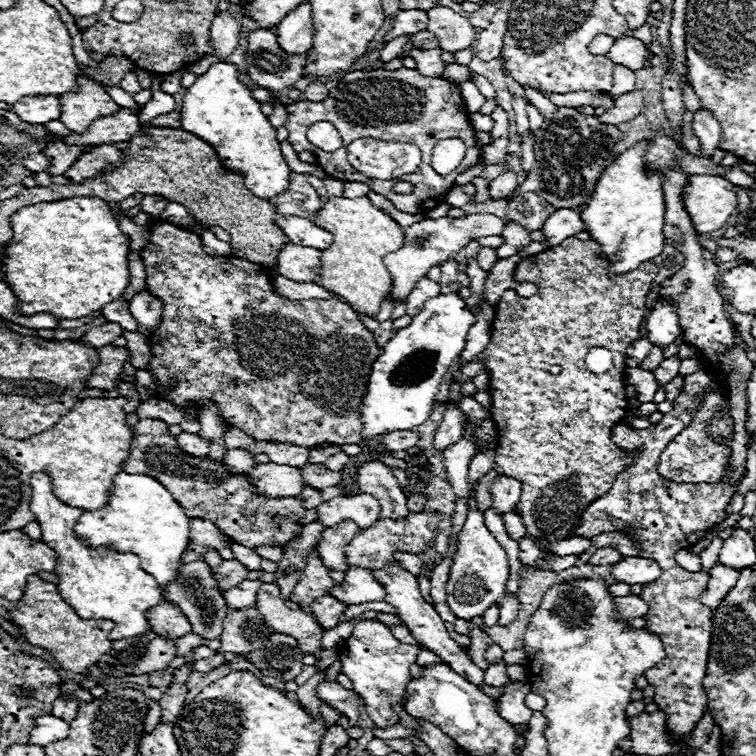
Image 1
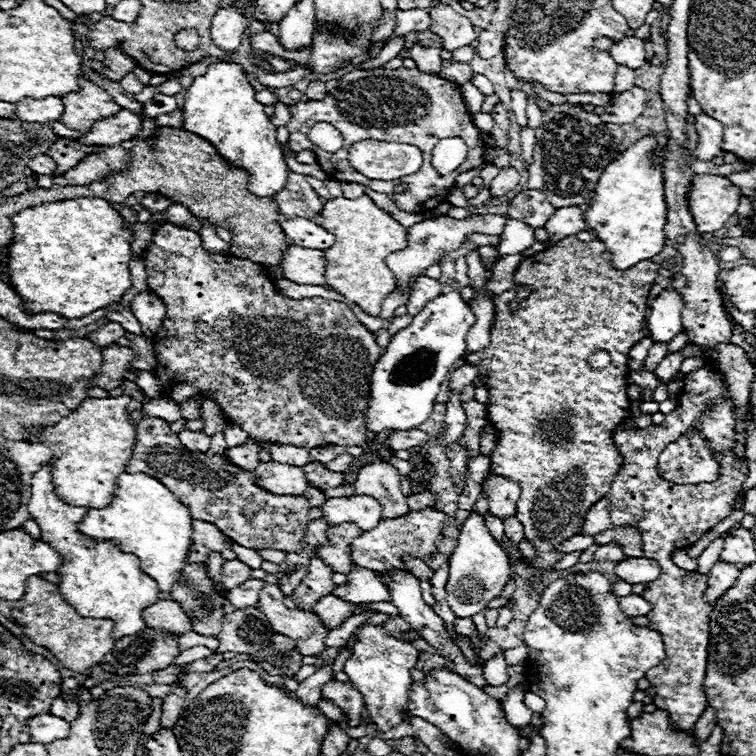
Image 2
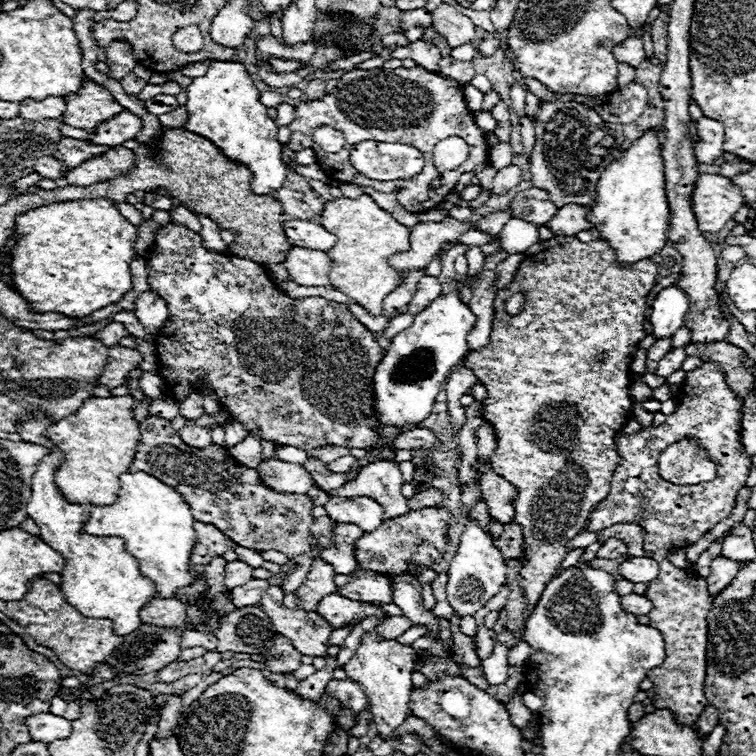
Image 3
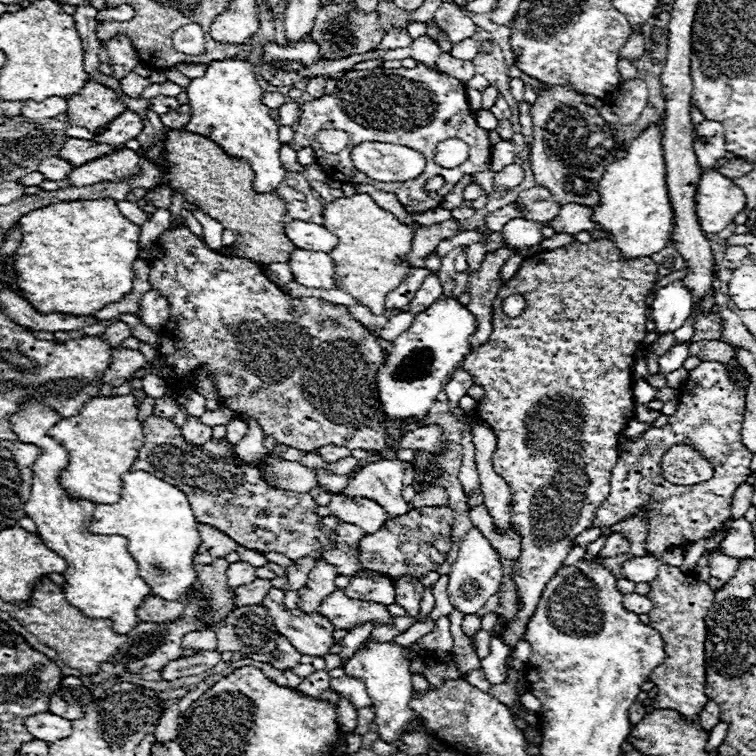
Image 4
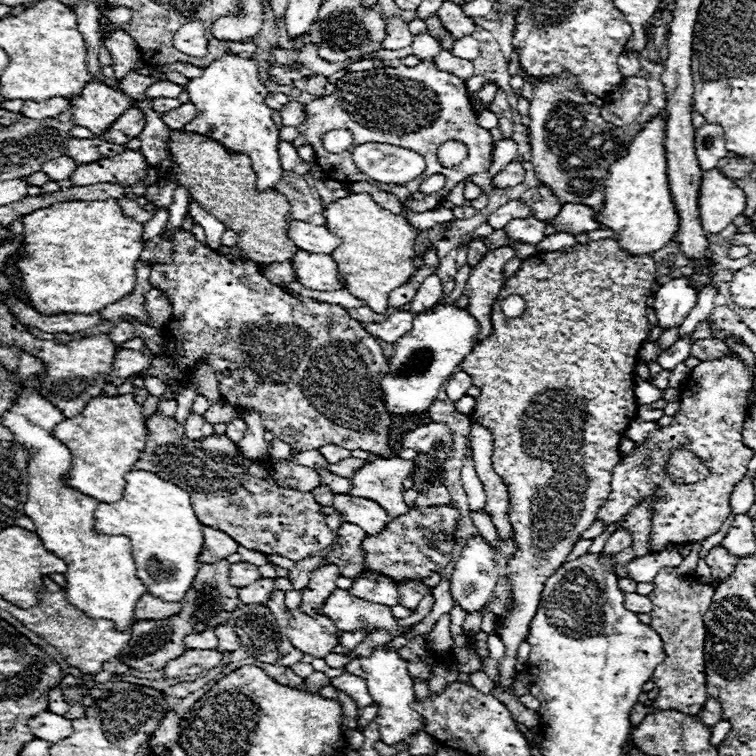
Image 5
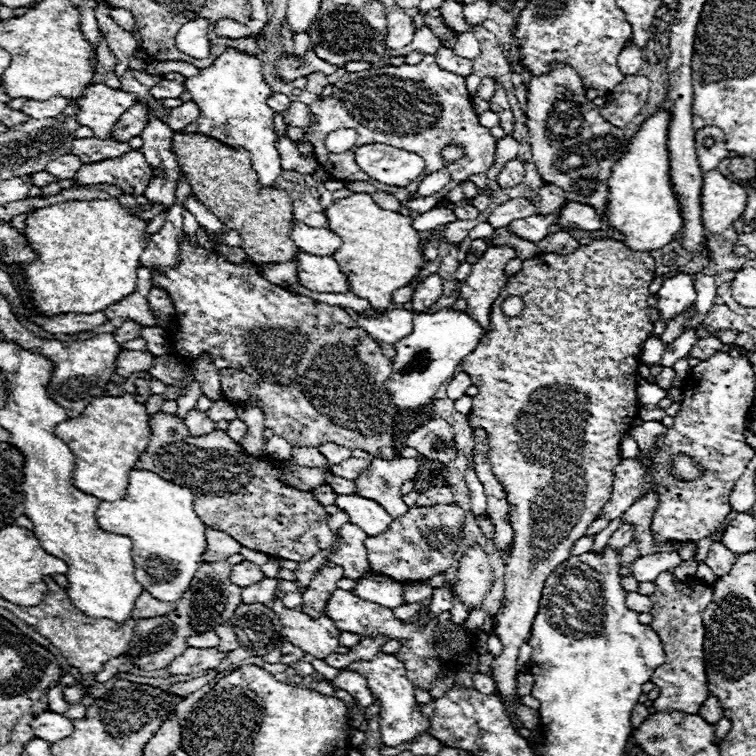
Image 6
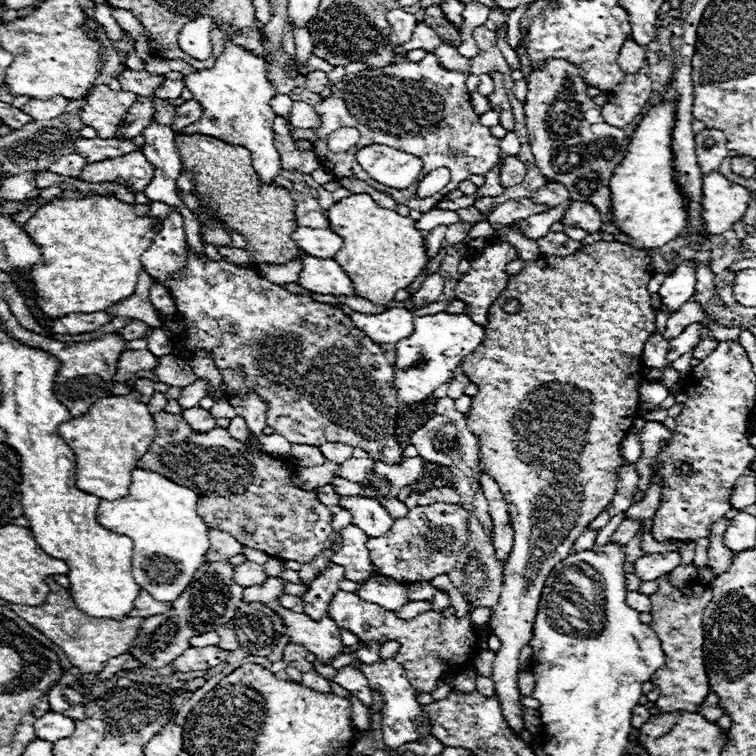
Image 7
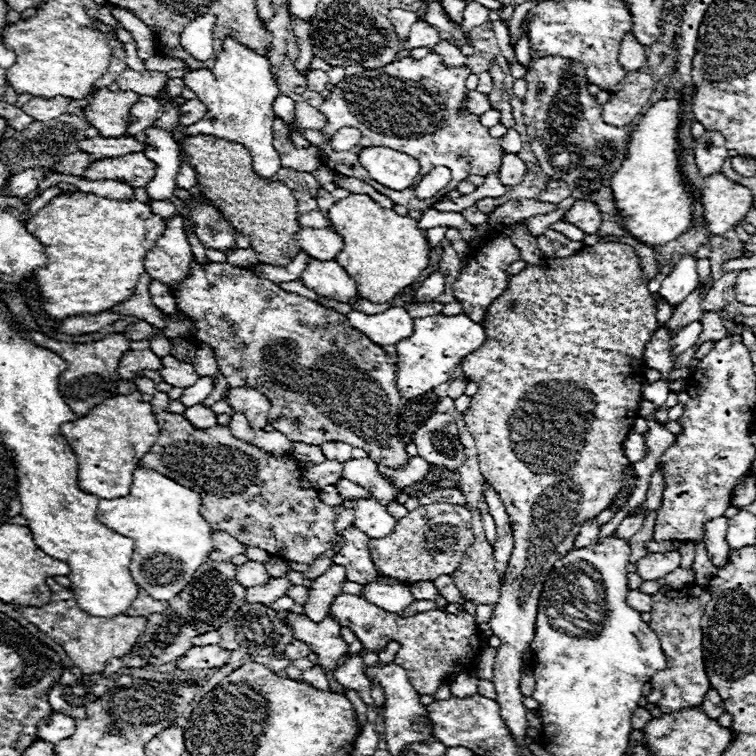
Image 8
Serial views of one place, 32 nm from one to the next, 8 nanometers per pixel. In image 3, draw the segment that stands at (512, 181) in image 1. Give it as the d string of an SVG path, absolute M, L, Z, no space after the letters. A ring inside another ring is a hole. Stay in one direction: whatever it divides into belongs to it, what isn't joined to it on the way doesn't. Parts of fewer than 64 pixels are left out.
M506 166L498 170L492 180L492 194L504 194L522 182L522 172L516 166Z

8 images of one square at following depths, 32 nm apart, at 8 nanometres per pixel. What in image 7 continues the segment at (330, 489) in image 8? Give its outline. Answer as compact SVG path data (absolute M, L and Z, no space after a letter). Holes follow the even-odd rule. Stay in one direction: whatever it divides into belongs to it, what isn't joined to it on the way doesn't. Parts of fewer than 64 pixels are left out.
M326 484L324 488L316 488L314 492L316 492L316 496L318 496L318 500L322 504L328 504L328 506L336 506L338 504L338 498L340 496L334 492L334 488L330 484Z

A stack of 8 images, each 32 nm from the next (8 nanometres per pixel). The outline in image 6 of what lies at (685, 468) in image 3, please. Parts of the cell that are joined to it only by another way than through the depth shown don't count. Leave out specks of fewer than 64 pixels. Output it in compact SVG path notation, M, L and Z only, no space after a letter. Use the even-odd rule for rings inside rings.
M684 454L676 456L676 460L672 462L670 472L678 480L696 480L696 478L700 478L704 474L702 468L696 464L696 460L692 460L690 456L684 456Z

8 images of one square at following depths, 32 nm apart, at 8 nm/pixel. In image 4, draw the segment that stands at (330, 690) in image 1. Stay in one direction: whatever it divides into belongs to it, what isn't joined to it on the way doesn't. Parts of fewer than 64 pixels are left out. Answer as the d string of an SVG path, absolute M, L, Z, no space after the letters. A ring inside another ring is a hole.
M344 676L344 678L332 678L330 680L330 690L334 690L338 696L350 700L354 704L356 710L360 708L366 708L372 704L370 696L366 694L366 688L360 680L356 678L350 678L350 676Z

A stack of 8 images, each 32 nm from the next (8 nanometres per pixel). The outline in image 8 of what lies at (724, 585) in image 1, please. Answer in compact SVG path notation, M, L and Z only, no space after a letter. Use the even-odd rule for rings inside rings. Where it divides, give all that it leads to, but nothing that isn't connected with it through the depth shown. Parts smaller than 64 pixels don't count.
M720 516L706 524L706 534L702 538L706 540L708 558L718 570L722 570L728 564L728 556L730 556L730 548L726 544L726 528L728 528L728 518Z

